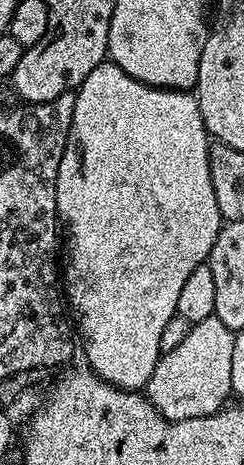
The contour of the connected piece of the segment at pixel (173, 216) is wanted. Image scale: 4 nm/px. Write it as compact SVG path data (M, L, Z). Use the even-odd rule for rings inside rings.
M106 62L95 66L91 74L75 92L75 110L71 118L71 130L63 150L63 162L59 162L57 175L57 219L63 225L63 292L68 303L77 311L75 328L79 333L79 344L85 347L88 367L102 380L117 388L141 390L148 385L151 374L163 353L161 339L163 326L177 315L179 294L183 291L183 282L195 270L195 266L206 263L211 246L223 223L219 202L215 200L215 186L211 186L211 166L209 150L211 137L203 126L203 114L199 114L196 95L189 90L175 88L156 88L150 84L131 78L117 64Z

